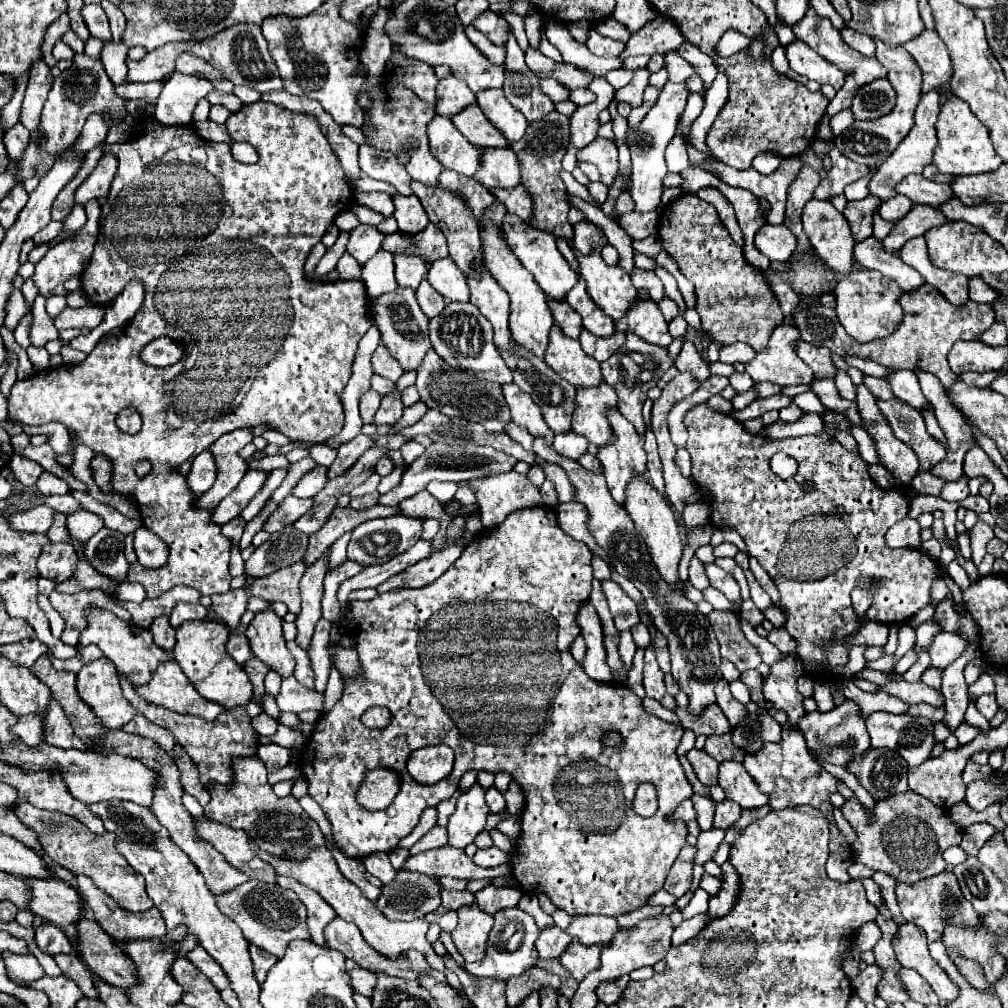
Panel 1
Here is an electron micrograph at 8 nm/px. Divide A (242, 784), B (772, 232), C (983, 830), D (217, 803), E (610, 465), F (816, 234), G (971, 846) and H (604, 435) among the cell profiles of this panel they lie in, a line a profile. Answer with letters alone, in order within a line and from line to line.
A D
B
C G
E
F
H

